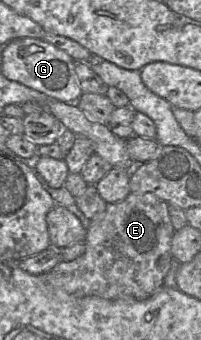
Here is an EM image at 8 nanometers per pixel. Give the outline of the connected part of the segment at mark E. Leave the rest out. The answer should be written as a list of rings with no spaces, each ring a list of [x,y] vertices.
[[[130,192],[120,202],[107,203],[105,212],[90,221],[83,241],[85,251],[81,256],[58,263],[42,276],[51,287],[77,297],[97,296],[109,300],[130,298],[142,301],[163,286],[172,265],[171,243],[174,232],[165,201],[151,193]]]

